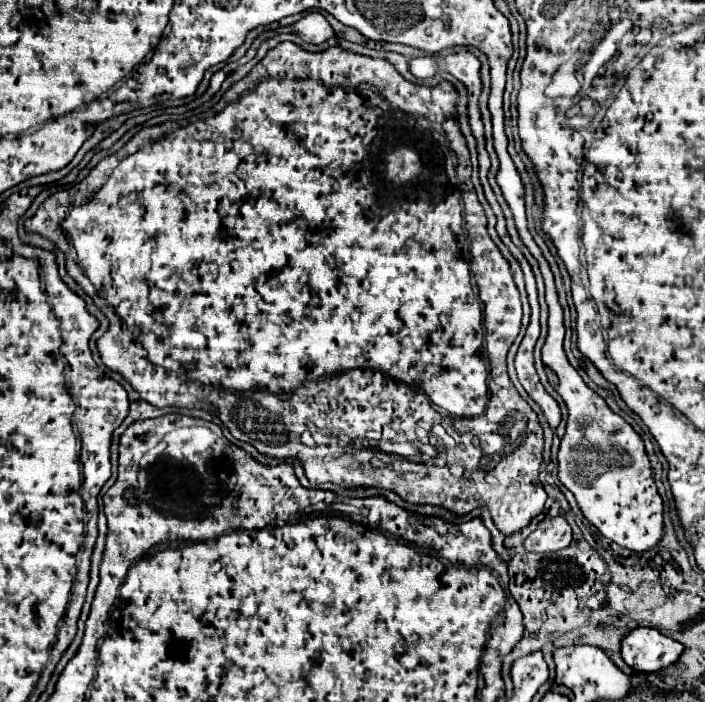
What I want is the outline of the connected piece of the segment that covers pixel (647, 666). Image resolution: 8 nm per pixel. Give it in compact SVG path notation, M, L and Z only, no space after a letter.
M634 628L622 640L622 658L636 672L656 672L674 666L684 646L656 628Z

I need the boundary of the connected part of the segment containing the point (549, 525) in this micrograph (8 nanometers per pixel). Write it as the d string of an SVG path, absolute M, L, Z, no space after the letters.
M564 516L544 518L536 530L524 540L528 552L556 552L572 542L572 530Z

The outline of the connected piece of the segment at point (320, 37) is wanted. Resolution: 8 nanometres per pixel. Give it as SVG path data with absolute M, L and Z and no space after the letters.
M320 12L306 14L302 20L290 26L290 32L296 32L304 42L310 42L310 44L322 44L334 36L332 26Z

